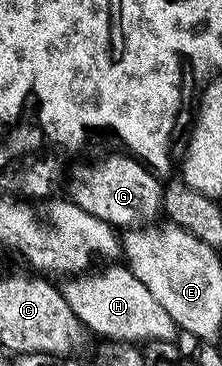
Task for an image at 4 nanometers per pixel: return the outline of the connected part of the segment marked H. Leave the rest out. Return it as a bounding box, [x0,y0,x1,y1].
[60,265,179,345]

